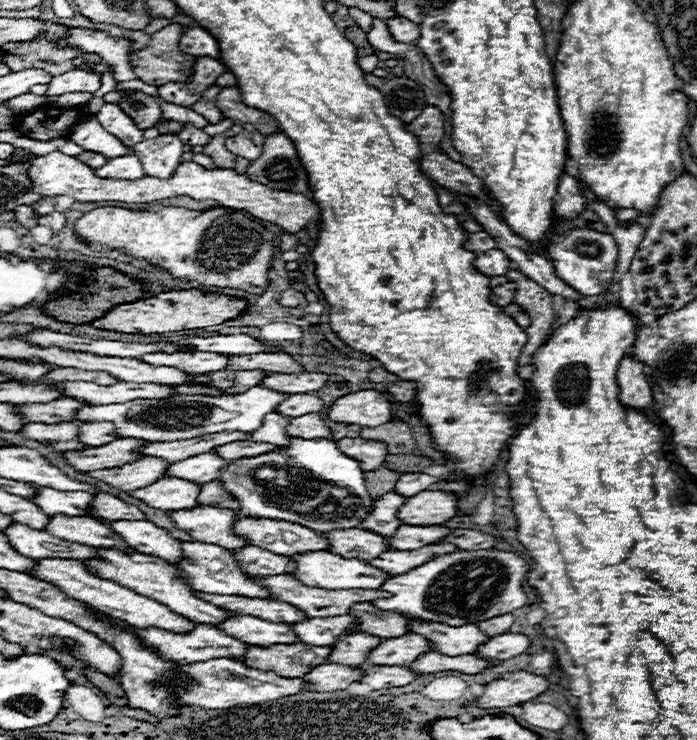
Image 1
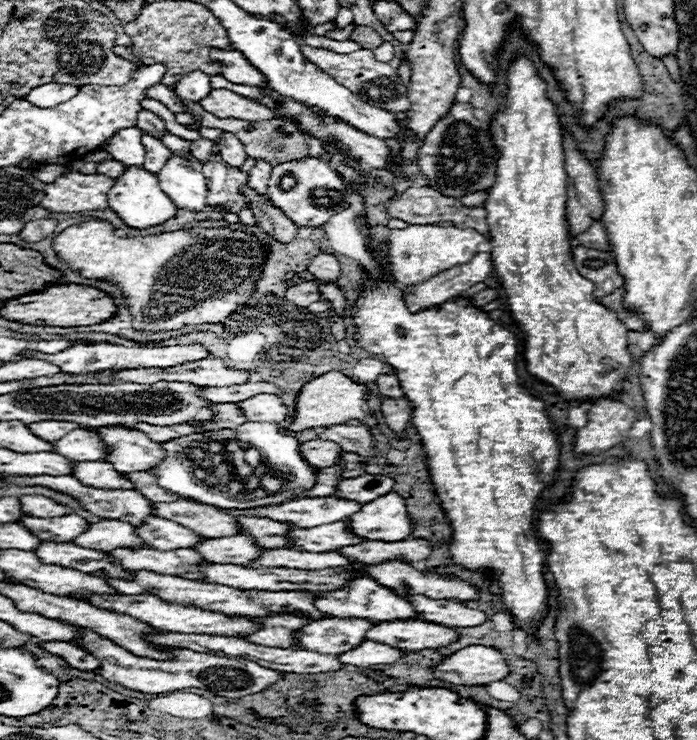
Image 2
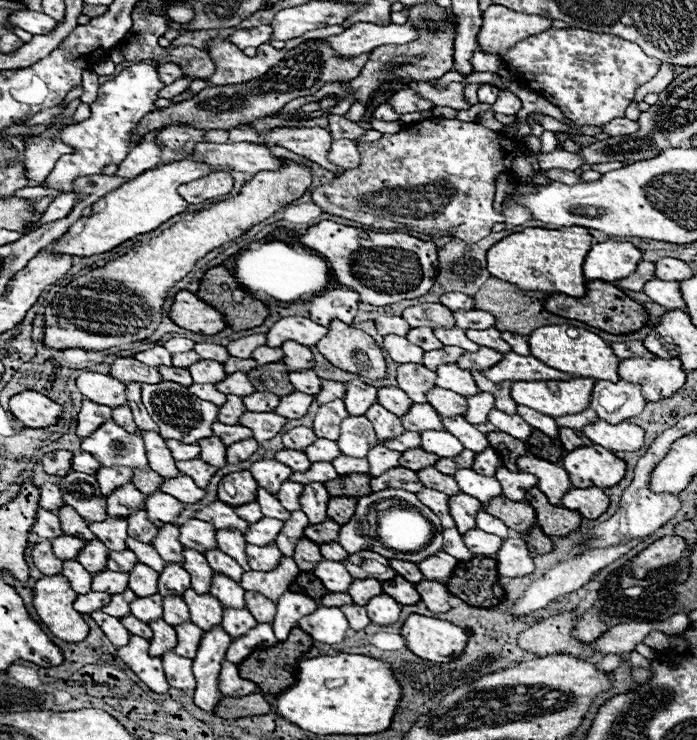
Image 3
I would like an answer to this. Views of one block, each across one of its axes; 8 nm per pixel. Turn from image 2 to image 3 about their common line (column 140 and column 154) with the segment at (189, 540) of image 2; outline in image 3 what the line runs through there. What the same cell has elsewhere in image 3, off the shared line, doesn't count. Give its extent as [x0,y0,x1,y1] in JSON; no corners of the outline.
[128,510,158,544]

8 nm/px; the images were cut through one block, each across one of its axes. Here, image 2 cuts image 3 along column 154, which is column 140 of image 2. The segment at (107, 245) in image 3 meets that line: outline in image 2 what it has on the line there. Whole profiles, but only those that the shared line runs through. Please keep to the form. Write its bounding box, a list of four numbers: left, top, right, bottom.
[108,166,176,228]

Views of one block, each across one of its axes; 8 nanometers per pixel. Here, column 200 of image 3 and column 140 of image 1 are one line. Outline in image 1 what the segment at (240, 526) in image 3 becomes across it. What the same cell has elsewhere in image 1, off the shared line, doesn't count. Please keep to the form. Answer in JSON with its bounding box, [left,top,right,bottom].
[92,494,146,520]

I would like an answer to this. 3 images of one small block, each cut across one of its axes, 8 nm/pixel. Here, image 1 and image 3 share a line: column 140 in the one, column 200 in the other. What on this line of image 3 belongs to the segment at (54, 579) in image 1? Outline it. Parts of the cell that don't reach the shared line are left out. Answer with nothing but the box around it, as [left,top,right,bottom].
[184,588,224,632]

